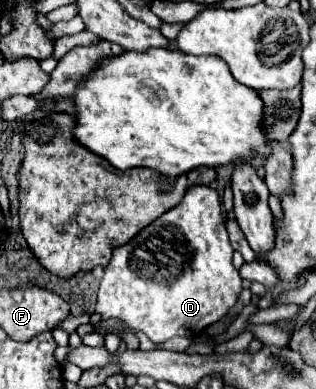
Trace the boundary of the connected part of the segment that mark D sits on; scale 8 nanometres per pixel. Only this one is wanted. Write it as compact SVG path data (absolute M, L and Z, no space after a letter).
M191 187L183 201L163 213L157 221L143 227L127 245L115 247L99 287L97 313L103 321L119 319L135 331L143 331L153 343L161 345L173 335L191 337L223 319L237 303L241 293L241 275L231 265L233 247L227 237L221 215L221 201L213 187Z

